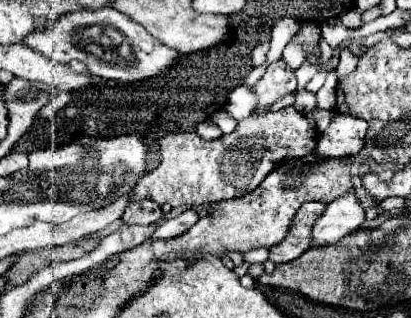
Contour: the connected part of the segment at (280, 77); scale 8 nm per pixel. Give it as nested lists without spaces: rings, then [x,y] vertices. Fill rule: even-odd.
[[[283,59],[271,63],[263,75],[263,79],[253,87],[257,95],[257,105],[253,113],[269,113],[271,105],[279,101],[283,95],[293,93],[297,87],[297,79],[293,71],[285,65]]]

